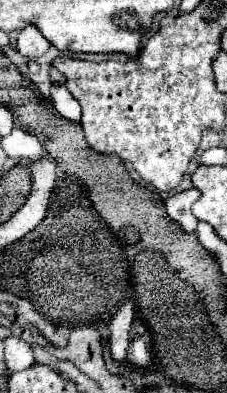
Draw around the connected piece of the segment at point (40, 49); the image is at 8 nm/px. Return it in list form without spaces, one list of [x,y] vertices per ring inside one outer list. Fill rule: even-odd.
[[[25,27],[23,31],[19,31],[17,51],[23,57],[27,57],[27,59],[39,59],[41,55],[47,53],[49,47],[51,47],[51,43],[41,35],[41,31],[37,31],[37,27]]]

